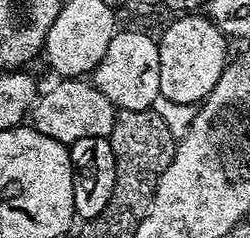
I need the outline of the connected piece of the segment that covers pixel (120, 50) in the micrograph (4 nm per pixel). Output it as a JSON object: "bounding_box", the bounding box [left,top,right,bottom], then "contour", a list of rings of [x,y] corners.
{"bounding_box":[92,29,158,111],"contour":[[[138,29],[118,31],[108,46],[103,61],[92,72],[92,84],[118,109],[144,111],[156,101],[156,58],[158,42]]]}

